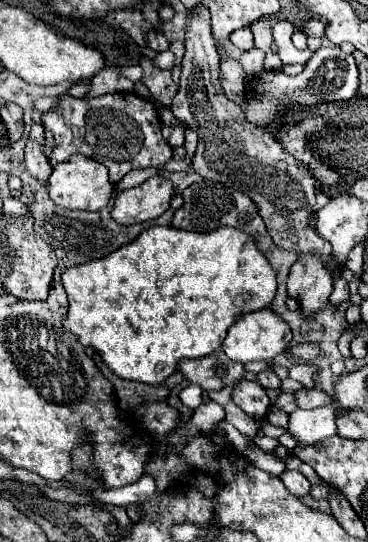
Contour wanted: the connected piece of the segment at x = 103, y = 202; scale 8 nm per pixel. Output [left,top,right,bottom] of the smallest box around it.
[48,155,114,211]

